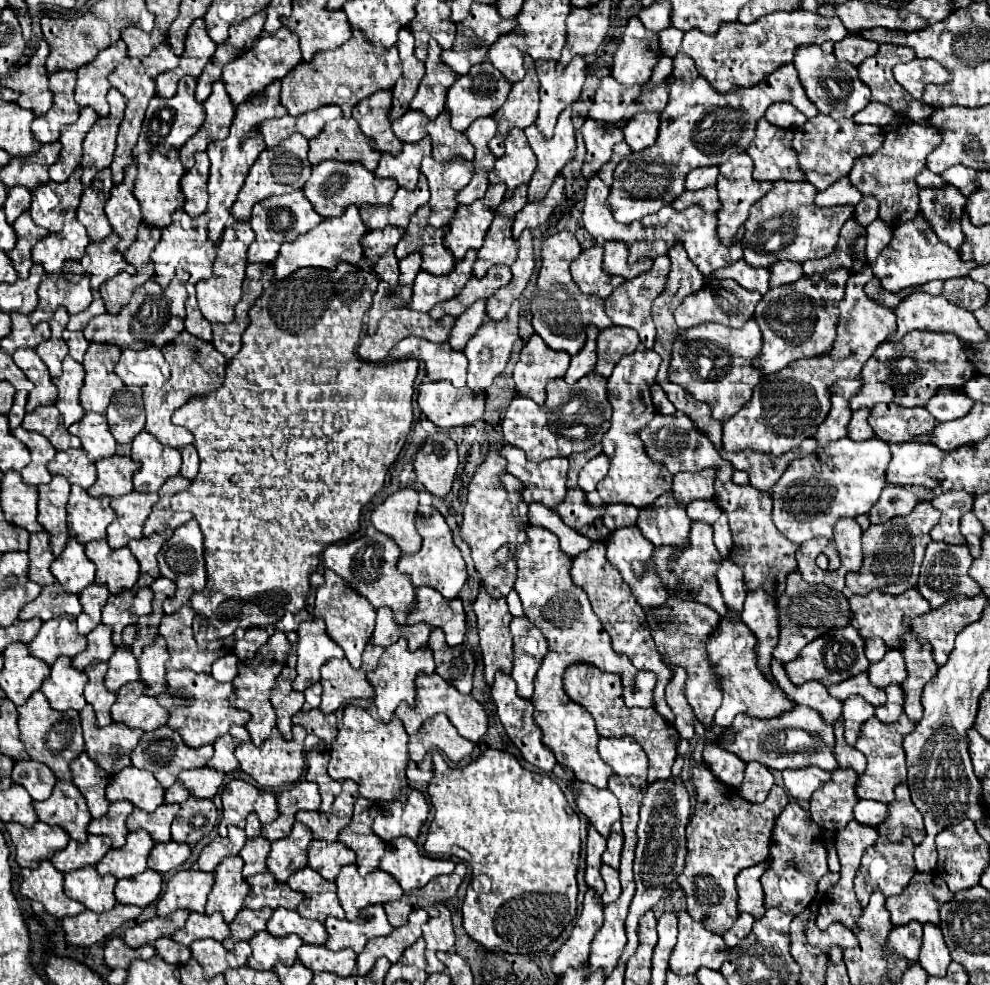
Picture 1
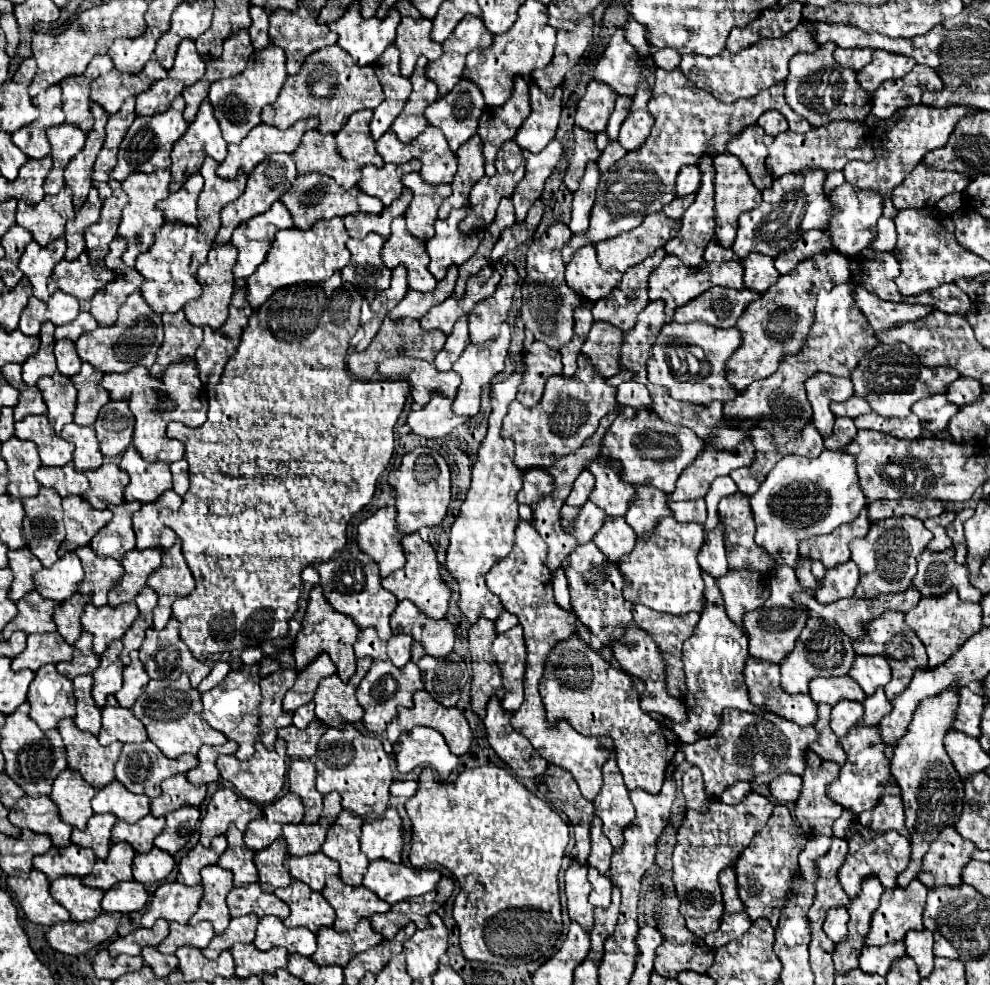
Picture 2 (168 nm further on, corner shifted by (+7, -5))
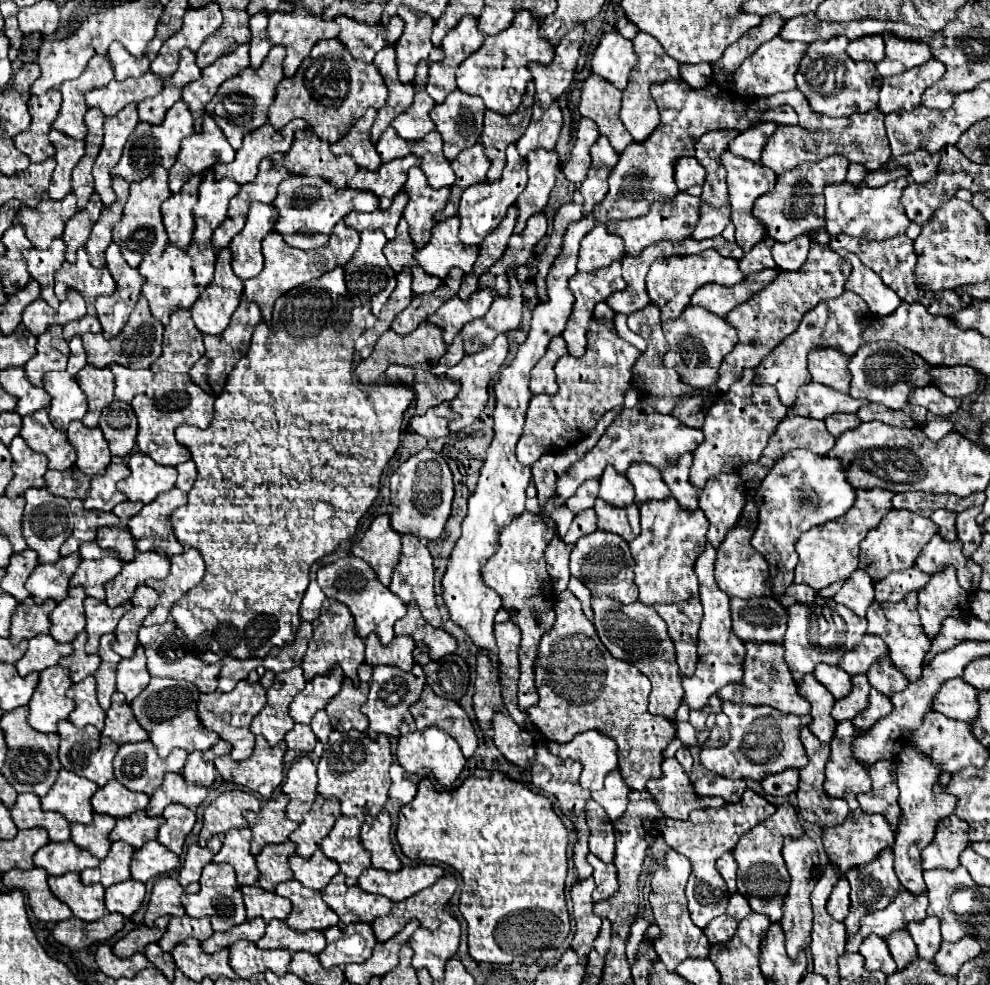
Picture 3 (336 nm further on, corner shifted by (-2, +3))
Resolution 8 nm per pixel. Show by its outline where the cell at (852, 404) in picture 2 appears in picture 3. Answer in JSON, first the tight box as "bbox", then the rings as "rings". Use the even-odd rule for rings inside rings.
{"bbox":[793,382,867,420],"rings":[[[815,382],[807,384],[805,388],[799,388],[797,394],[797,402],[793,404],[795,414],[817,420],[823,420],[835,412],[857,412],[863,404],[867,404],[865,400],[851,398],[849,394],[835,392],[833,388]]]}

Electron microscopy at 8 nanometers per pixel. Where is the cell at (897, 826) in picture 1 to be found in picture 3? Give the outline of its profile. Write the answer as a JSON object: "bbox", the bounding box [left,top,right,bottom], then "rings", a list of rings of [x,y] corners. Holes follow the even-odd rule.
{"bbox":[859,760,901,828],"rings":[[[879,760],[869,766],[869,776],[873,780],[873,788],[867,794],[859,794],[859,806],[867,814],[883,814],[887,822],[897,828],[901,820],[899,812],[899,790],[897,790],[897,774],[893,760]]]}

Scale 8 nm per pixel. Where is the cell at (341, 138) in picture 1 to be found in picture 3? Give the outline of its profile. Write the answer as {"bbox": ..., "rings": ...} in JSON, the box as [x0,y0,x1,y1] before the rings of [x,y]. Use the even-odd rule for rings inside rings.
{"bbox":[285,128,359,188],"rings":[[[309,128],[295,132],[295,142],[285,154],[285,166],[291,174],[323,176],[337,188],[345,188],[359,170],[351,156],[335,156],[331,142],[319,140]]]}

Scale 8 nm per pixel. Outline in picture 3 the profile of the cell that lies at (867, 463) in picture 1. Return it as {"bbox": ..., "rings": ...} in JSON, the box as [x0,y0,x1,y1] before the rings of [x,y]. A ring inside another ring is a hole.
{"bbox":[751,450,855,596],"rings":[[[791,450],[779,458],[769,476],[759,482],[755,504],[759,508],[759,522],[751,544],[769,562],[775,596],[783,596],[787,584],[793,582],[793,570],[797,566],[795,542],[809,528],[843,516],[855,504],[855,488],[849,484],[841,460],[807,450]]]}

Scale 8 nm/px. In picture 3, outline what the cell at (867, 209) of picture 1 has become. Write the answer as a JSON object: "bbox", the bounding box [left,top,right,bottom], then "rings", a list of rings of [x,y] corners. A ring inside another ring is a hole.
{"bbox":[825,178,909,240],"rings":[[[897,178],[885,186],[879,188],[869,188],[869,186],[855,186],[849,182],[841,184],[827,184],[825,188],[825,202],[827,202],[827,224],[825,230],[831,236],[837,234],[849,234],[857,238],[867,238],[867,240],[887,240],[897,234],[903,234],[909,218],[905,216],[905,210],[899,202],[903,186],[907,186],[907,178]]]}

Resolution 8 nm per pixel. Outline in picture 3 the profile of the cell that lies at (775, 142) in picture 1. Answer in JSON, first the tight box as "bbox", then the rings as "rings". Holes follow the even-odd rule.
{"bbox":[729,122,777,162],"rings":[[[761,122],[761,124],[755,124],[751,126],[747,132],[739,134],[735,140],[731,140],[729,144],[729,150],[735,154],[735,156],[741,156],[741,158],[747,158],[751,162],[759,162],[761,160],[761,152],[767,144],[767,140],[775,134],[777,126],[775,122]]]}

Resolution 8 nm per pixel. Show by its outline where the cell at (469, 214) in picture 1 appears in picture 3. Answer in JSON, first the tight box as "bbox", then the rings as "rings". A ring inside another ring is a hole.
{"bbox":[415,216,479,280],"rings":[[[459,216],[435,224],[431,240],[421,250],[415,252],[419,266],[427,274],[445,280],[453,266],[461,268],[463,272],[471,272],[479,248],[463,246],[457,234],[459,234]]]}

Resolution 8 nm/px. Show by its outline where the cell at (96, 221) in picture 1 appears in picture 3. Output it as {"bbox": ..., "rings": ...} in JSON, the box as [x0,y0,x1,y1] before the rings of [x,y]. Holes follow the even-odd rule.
{"bbox":[63,194,103,262],"rings":[[[93,194],[89,198],[89,204],[85,210],[81,210],[77,216],[73,216],[67,226],[65,226],[65,232],[63,232],[63,240],[67,244],[67,254],[65,254],[65,260],[67,262],[73,262],[75,260],[75,252],[79,248],[85,246],[87,242],[87,236],[91,232],[91,226],[95,224],[95,220],[99,218],[99,212],[103,208],[103,202],[99,200],[97,194]]]}

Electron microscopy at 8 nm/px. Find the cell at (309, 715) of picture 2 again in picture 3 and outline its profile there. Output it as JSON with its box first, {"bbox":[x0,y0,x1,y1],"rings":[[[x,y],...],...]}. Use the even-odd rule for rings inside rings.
{"bbox":[311,710,331,742],"rings":[[[319,710],[319,712],[313,716],[311,728],[313,728],[315,736],[317,736],[321,742],[327,740],[327,736],[329,736],[329,732],[331,732],[331,724],[329,724],[329,720],[327,720],[327,712],[325,712],[325,710]]]}

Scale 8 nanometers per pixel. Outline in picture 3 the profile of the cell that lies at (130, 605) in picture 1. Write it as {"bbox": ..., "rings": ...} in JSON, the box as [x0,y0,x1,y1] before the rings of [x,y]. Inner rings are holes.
{"bbox":[85,598,133,654],"rings":[[[85,598],[85,618],[87,618],[87,634],[89,640],[85,644],[87,654],[97,654],[99,650],[99,640],[103,634],[113,632],[119,624],[119,620],[133,608],[131,602],[121,604],[119,608],[109,608],[105,602],[95,600],[95,598]]]}

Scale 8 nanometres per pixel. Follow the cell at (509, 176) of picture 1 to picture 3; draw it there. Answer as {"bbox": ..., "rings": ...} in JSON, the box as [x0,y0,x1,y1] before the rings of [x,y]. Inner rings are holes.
{"bbox":[459,144,527,246],"rings":[[[509,144],[507,146],[507,164],[503,168],[503,174],[495,182],[483,182],[483,184],[473,184],[467,188],[461,196],[459,204],[459,216],[461,216],[461,230],[459,230],[459,240],[463,244],[475,244],[479,246],[487,234],[493,232],[493,228],[505,218],[505,212],[511,204],[515,204],[517,196],[523,192],[527,184],[527,160],[519,156],[517,146]]]}

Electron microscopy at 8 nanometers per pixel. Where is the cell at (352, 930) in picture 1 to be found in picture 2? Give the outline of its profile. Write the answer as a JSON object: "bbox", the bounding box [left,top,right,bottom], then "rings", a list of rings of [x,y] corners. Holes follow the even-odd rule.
{"bbox":[312,920,382,966],"rings":[[[360,920],[358,926],[350,932],[336,932],[334,928],[320,928],[318,930],[318,950],[312,956],[312,962],[318,966],[346,966],[356,954],[376,946],[382,942],[368,920]]]}

